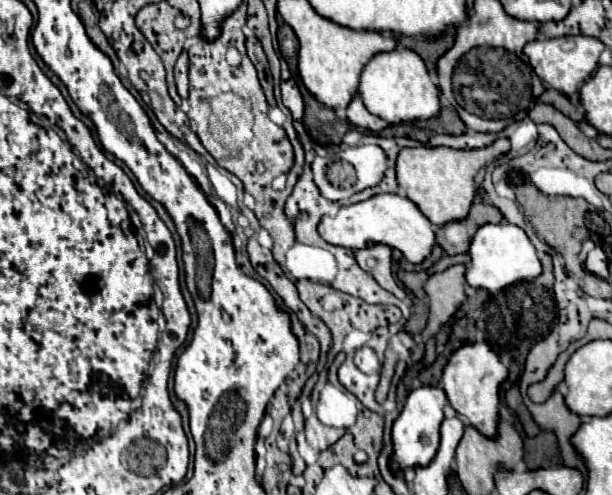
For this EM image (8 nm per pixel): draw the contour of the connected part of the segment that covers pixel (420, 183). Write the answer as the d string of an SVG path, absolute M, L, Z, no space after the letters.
M499 138L487 148L479 150L453 150L453 148L403 148L397 158L397 182L399 188L417 204L417 208L435 224L443 226L453 220L463 220L469 214L469 206L475 198L477 172L509 152L509 140Z

